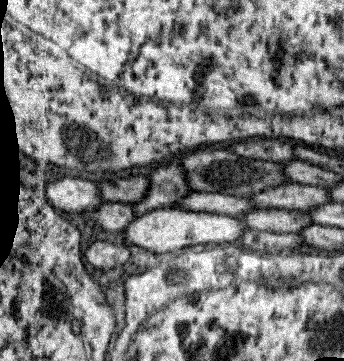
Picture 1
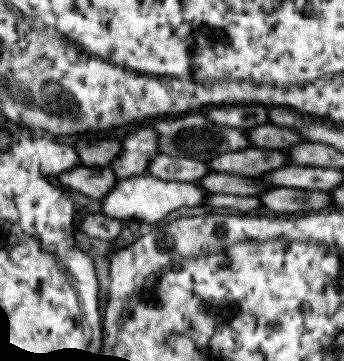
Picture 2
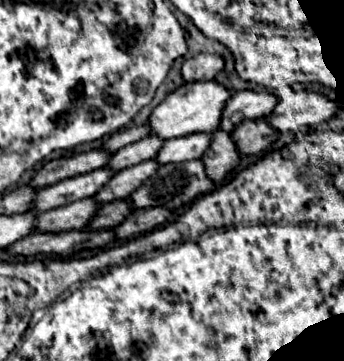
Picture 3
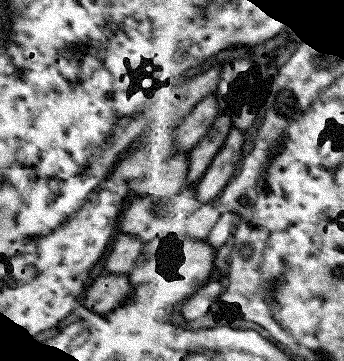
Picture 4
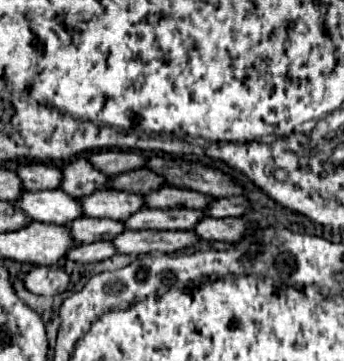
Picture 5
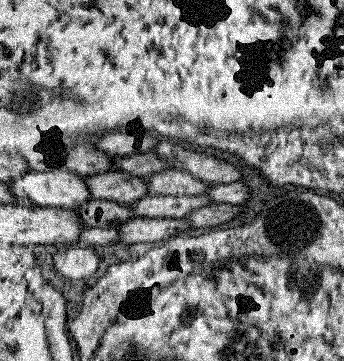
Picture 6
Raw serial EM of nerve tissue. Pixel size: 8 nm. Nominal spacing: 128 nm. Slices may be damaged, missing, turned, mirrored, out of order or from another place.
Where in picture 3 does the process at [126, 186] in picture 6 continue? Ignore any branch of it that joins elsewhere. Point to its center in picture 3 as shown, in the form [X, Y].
[120, 185]

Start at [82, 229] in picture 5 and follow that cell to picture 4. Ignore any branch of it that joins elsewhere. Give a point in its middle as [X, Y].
[201, 224]

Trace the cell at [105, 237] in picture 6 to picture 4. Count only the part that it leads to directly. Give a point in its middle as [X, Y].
[220, 233]

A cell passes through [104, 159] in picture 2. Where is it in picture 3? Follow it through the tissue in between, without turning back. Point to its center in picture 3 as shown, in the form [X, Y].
[252, 138]

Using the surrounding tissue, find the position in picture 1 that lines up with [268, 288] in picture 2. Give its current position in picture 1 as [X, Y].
[271, 321]

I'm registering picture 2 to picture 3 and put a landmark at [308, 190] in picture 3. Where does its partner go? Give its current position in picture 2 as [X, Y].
[53, 76]

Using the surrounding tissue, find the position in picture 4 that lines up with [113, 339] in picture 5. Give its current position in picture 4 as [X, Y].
[287, 280]

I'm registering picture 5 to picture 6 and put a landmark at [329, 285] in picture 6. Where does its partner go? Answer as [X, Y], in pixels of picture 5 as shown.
[294, 296]

